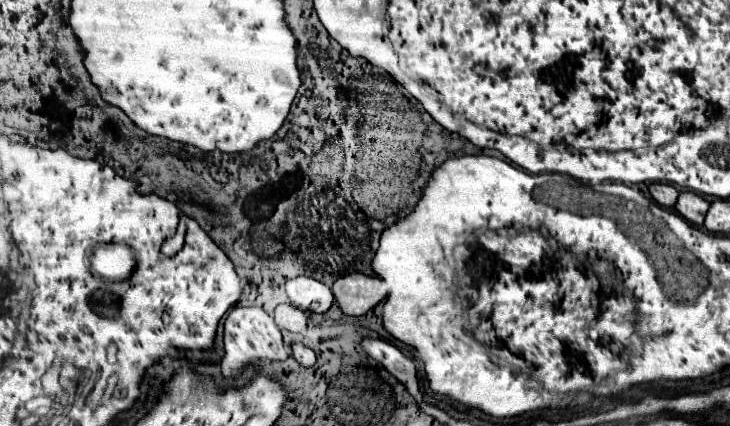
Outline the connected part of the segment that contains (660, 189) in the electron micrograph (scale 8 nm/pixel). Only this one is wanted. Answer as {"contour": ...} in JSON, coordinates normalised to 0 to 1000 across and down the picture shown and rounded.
{"contour":[[[890,432],[888,446],[890,446],[890,460],[893,460],[904,484],[923,488],[926,465],[929,465],[929,446],[926,446],[923,437],[918,437],[918,432]]]}

